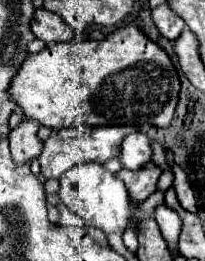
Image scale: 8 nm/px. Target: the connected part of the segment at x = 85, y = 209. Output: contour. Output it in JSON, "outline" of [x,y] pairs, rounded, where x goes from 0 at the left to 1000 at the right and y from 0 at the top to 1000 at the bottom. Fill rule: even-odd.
{"outline":[[[405,621],[405,636],[366,636],[366,651],[337,651],[288,697],[298,697],[288,759],[307,782],[327,782],[346,797],[346,812],[395,828],[434,866],[502,881],[512,897],[600,904],[600,889],[620,881],[620,866],[639,851],[639,835],[629,835],[639,759],[629,759],[610,705],[580,697],[580,682],[561,682],[502,636]]]}

